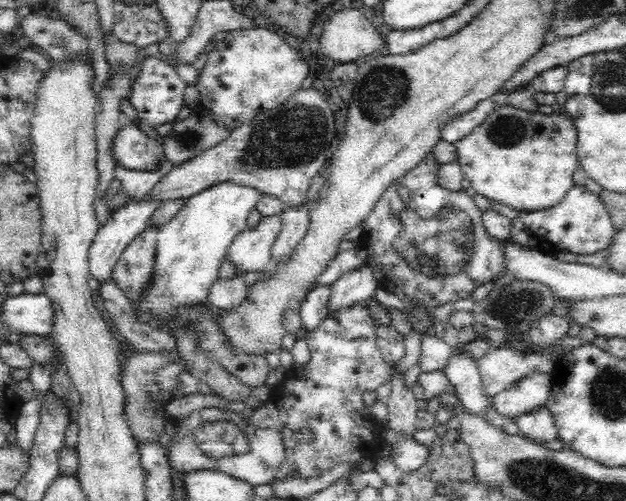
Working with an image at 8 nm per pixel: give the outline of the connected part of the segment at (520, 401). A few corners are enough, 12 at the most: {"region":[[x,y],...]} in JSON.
{"region":[[533,374],[491,397],[495,412],[514,422],[546,407],[551,377]]}

